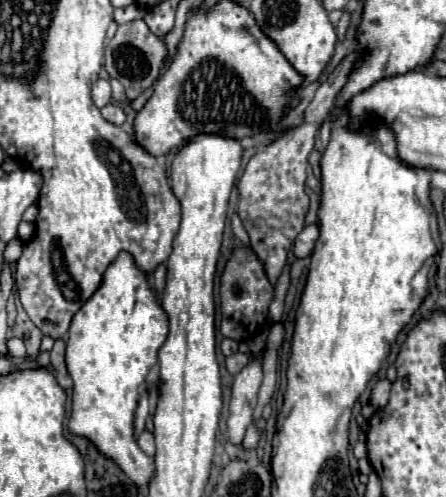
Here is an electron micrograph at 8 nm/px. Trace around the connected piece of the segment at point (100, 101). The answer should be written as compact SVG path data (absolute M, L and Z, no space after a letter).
M97 80L93 84L93 90L91 90L91 98L93 98L93 104L97 108L103 108L111 102L111 86L107 80Z

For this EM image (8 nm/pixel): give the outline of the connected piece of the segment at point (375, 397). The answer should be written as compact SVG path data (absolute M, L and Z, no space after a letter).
M385 378L385 380L379 380L375 384L375 388L371 390L371 406L375 410L387 406L387 400L389 400L389 390L391 390L391 382Z

